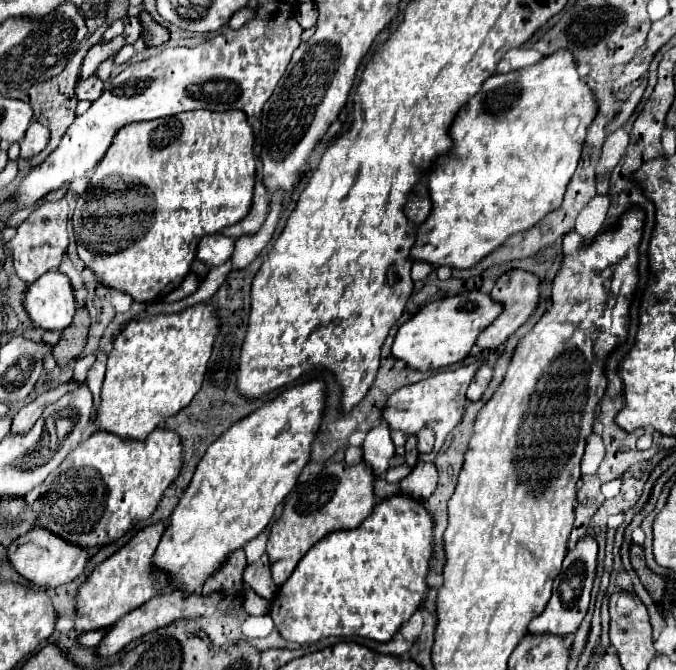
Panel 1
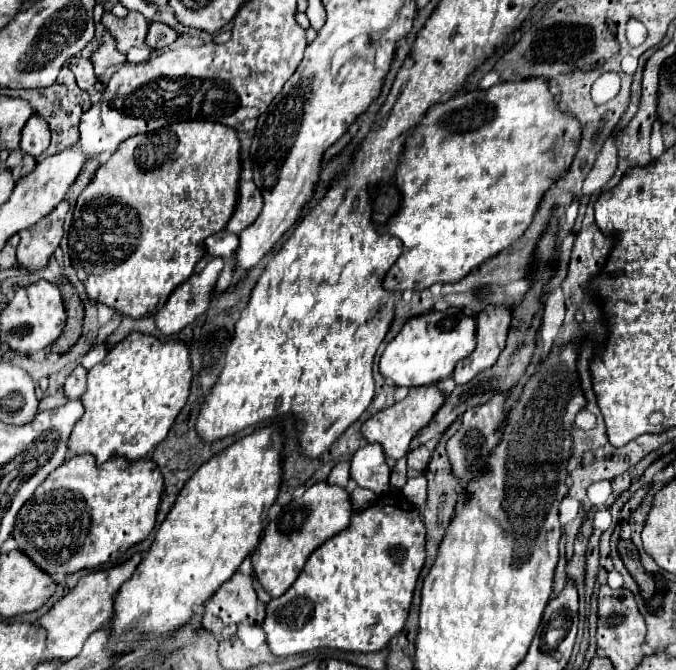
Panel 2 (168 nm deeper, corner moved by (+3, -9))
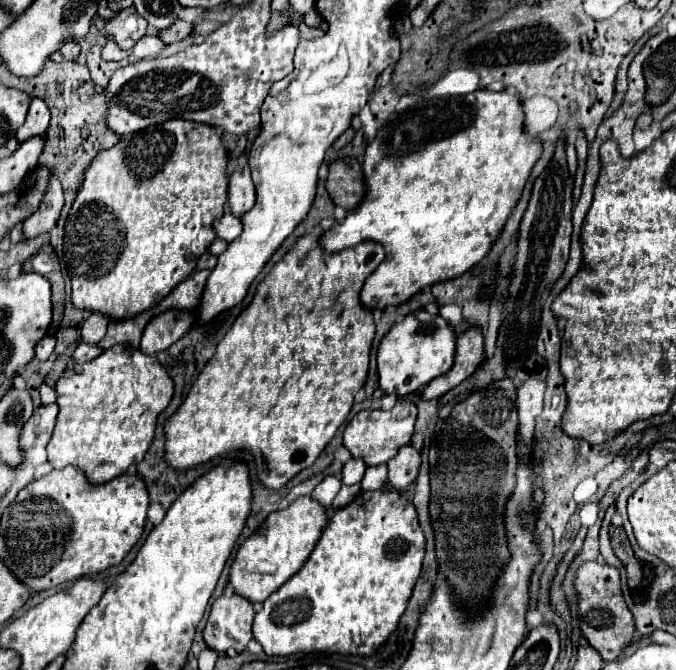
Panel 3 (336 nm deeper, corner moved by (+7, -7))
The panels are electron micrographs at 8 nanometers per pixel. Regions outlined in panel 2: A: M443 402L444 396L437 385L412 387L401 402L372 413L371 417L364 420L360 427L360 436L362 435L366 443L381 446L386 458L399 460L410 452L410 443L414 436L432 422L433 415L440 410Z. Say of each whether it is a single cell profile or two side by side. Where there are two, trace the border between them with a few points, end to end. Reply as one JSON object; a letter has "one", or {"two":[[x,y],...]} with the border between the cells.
{"A":"one"}

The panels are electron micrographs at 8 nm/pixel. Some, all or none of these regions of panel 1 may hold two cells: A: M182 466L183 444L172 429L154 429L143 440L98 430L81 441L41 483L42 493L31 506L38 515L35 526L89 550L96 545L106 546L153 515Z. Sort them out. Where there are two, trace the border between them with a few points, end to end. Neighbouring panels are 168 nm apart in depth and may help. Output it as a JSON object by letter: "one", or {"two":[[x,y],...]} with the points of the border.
{"A":"one"}

